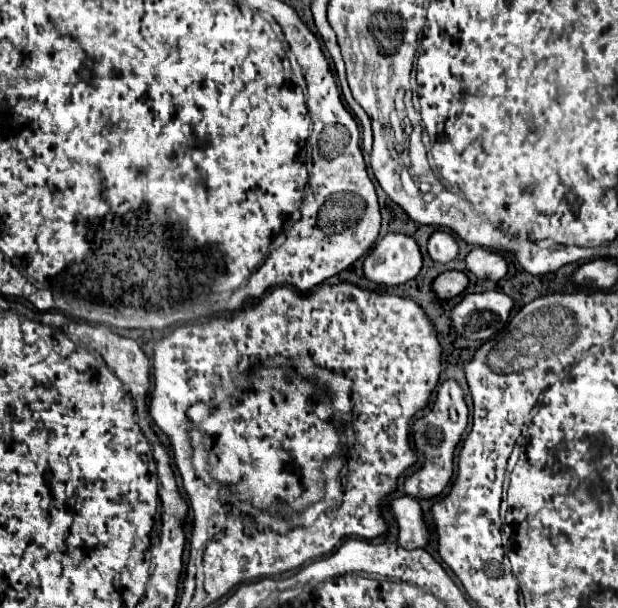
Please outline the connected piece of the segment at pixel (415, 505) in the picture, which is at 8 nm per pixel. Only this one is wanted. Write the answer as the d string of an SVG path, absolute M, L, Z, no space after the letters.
M399 496L389 502L389 512L393 514L399 538L397 544L403 548L423 548L429 540L427 524L423 518L423 510L419 502L411 496Z

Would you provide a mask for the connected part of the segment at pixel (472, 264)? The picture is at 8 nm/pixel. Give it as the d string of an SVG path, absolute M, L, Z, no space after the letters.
M473 248L465 258L467 272L477 276L479 280L499 282L507 274L507 262L501 254L489 252L485 248Z

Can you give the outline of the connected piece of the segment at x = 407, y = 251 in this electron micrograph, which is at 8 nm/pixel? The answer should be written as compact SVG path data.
M387 234L367 254L363 274L369 282L399 286L419 274L421 262L421 252L413 238L405 234Z

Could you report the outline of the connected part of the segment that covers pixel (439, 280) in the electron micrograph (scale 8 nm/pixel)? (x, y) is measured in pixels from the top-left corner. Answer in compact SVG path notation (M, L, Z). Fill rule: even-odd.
M443 272L433 280L433 294L441 300L453 298L467 288L469 280L463 272Z

